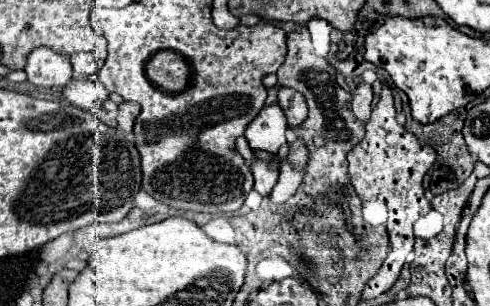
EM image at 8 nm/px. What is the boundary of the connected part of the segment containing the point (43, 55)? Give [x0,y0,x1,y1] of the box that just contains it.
[27,48,73,88]

